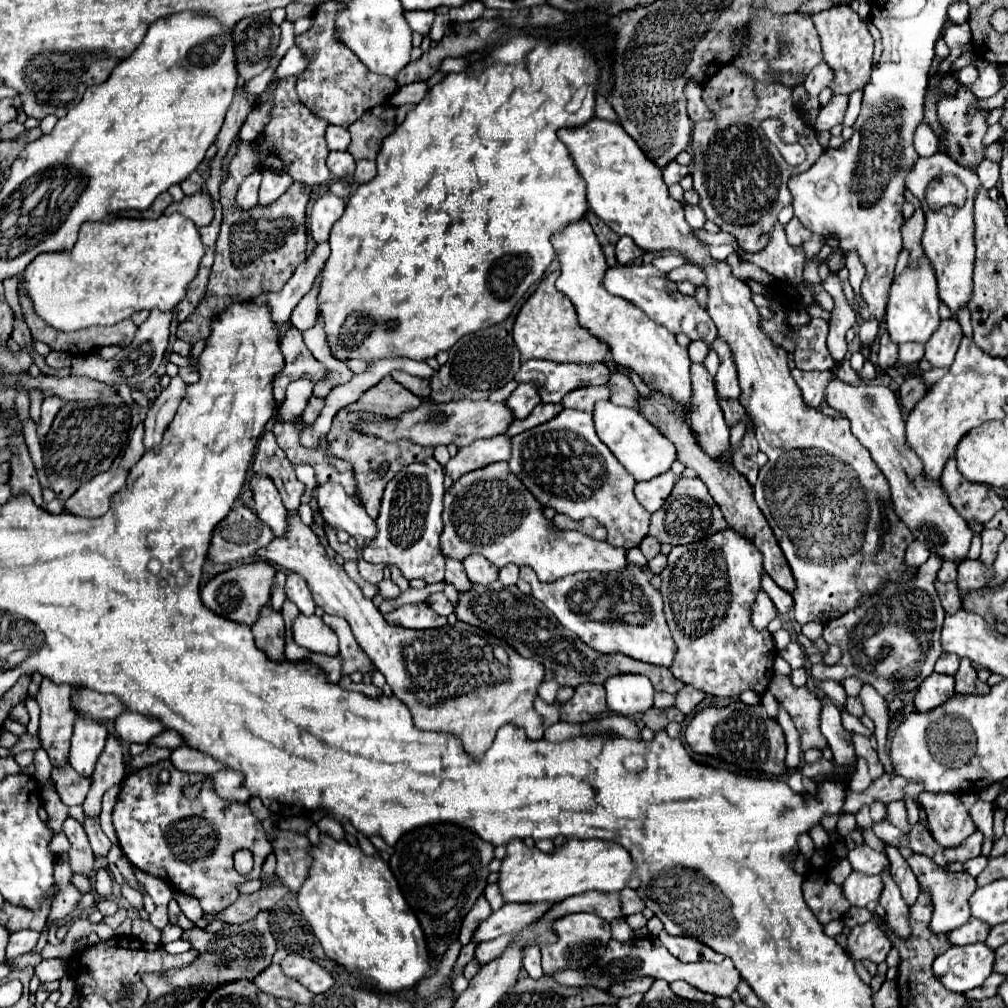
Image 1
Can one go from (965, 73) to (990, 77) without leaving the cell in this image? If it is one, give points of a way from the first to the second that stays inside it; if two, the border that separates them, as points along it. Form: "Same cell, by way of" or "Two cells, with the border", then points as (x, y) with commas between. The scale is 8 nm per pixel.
Two cells, with the border (971, 88), (973, 87), (973, 84), (975, 84), (975, 82), (979, 79), (978, 69), (976, 68), (976, 66), (973, 65)

